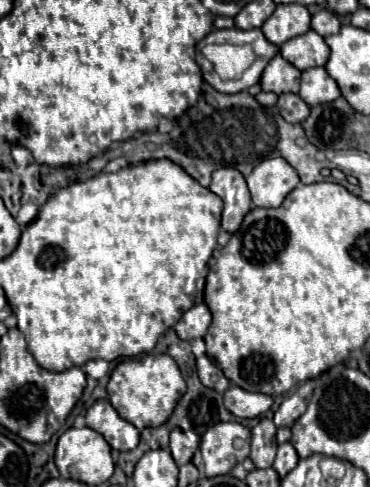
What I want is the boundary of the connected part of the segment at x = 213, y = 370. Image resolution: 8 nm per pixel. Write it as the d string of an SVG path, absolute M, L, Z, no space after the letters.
M206 355L198 359L198 377L202 385L216 389L218 393L224 393L230 387L230 381L224 377L224 373L218 369L216 363L212 363Z

